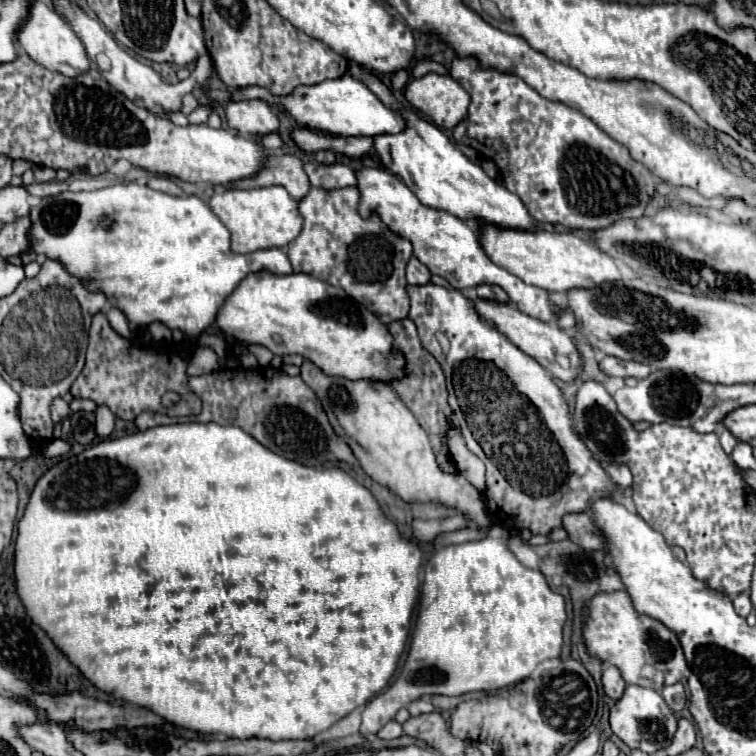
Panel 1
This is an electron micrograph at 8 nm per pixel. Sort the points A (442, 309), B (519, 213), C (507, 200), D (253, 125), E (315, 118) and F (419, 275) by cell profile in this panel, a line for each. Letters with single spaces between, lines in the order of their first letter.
A
B C
D
E
F

